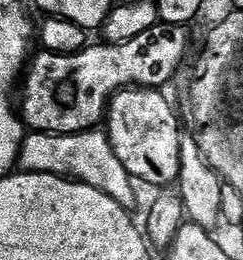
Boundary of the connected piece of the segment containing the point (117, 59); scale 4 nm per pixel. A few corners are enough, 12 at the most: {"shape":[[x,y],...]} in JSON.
{"shape":[[190,31],[40,51],[25,72],[31,132],[78,136],[124,88],[162,89]]}

